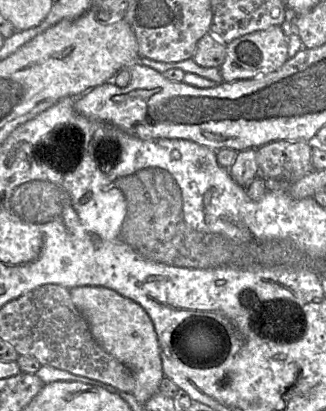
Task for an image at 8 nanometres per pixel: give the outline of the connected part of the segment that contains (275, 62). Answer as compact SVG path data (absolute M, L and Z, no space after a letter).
M271 26L241 36L226 44L226 57L219 67L223 82L251 79L279 69L288 57L287 36L280 26Z

